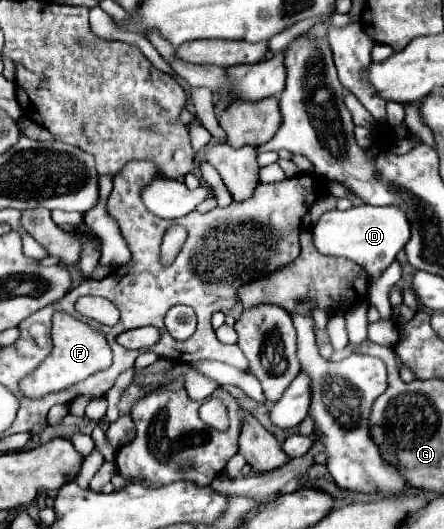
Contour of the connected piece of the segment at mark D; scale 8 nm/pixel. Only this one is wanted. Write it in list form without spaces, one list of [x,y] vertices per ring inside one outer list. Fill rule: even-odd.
[[[354,206],[350,210],[330,210],[318,218],[312,226],[312,240],[320,254],[324,256],[344,256],[360,264],[370,284],[376,282],[382,272],[392,264],[396,254],[404,248],[406,240],[410,238],[410,222],[400,208],[394,206]]]

